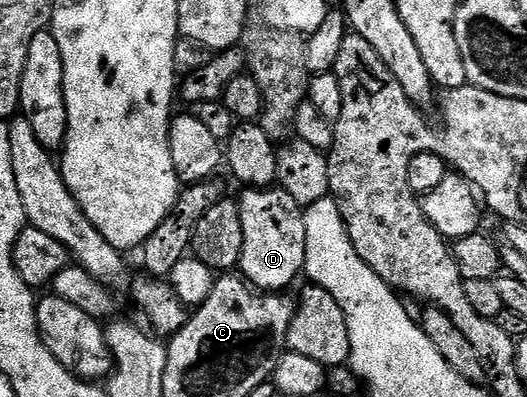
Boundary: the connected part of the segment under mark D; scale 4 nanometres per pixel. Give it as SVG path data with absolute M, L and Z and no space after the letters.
M279 186L249 188L238 196L242 218L242 254L238 272L253 289L276 294L288 287L304 270L306 258L306 226L298 202Z

